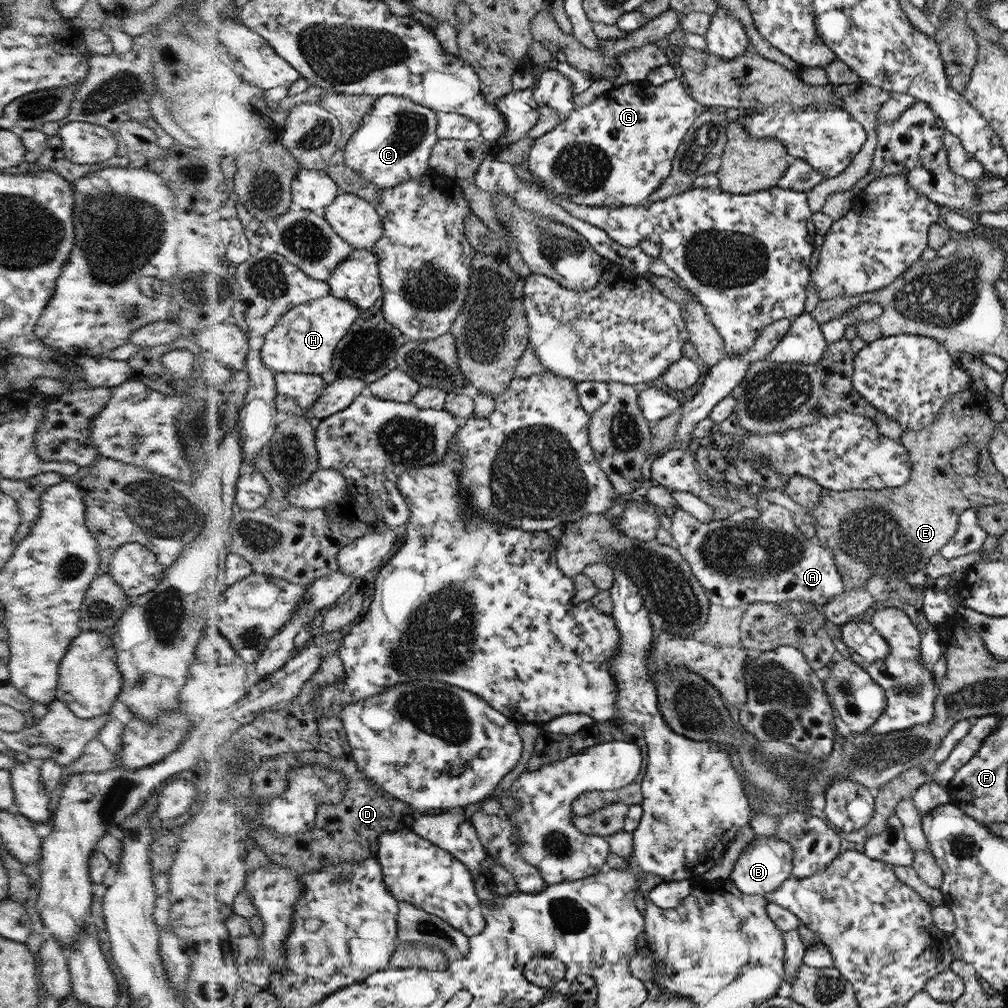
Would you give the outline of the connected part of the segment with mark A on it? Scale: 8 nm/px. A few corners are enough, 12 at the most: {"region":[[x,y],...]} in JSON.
{"region":[[790,510],[670,532],[709,602],[747,606],[844,591],[833,552]]}

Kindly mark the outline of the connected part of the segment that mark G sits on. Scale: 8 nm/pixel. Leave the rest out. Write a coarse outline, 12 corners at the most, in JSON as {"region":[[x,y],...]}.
{"region":[[682,79],[610,89],[526,167],[576,204],[646,205],[706,106]]}

